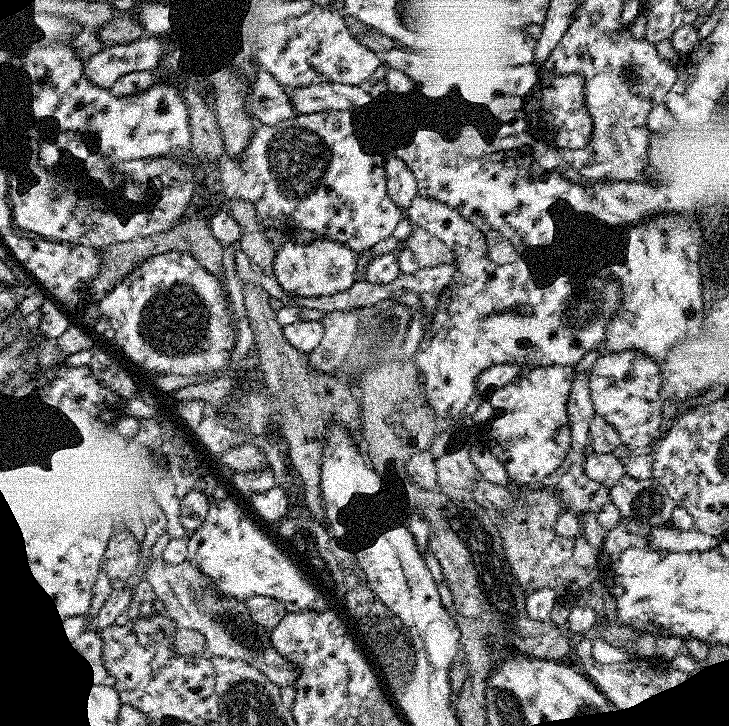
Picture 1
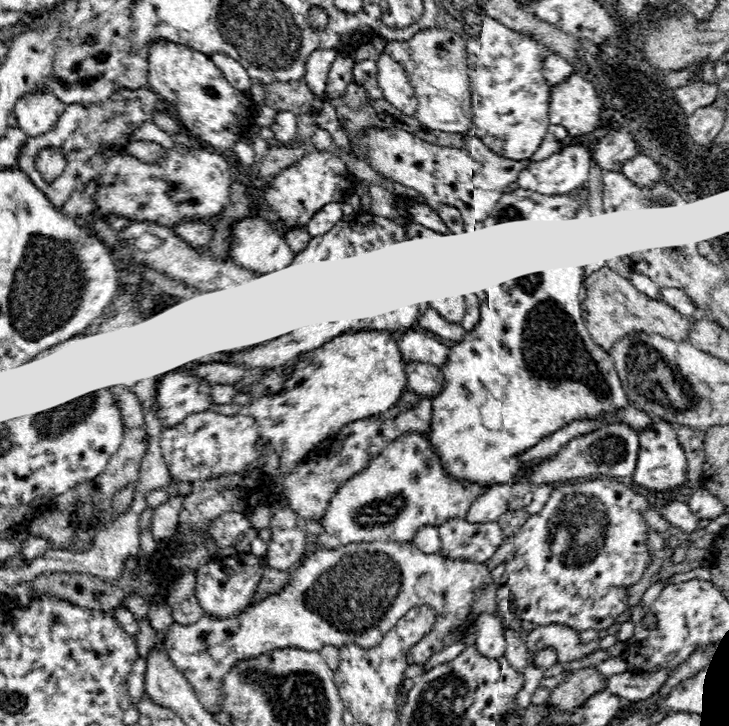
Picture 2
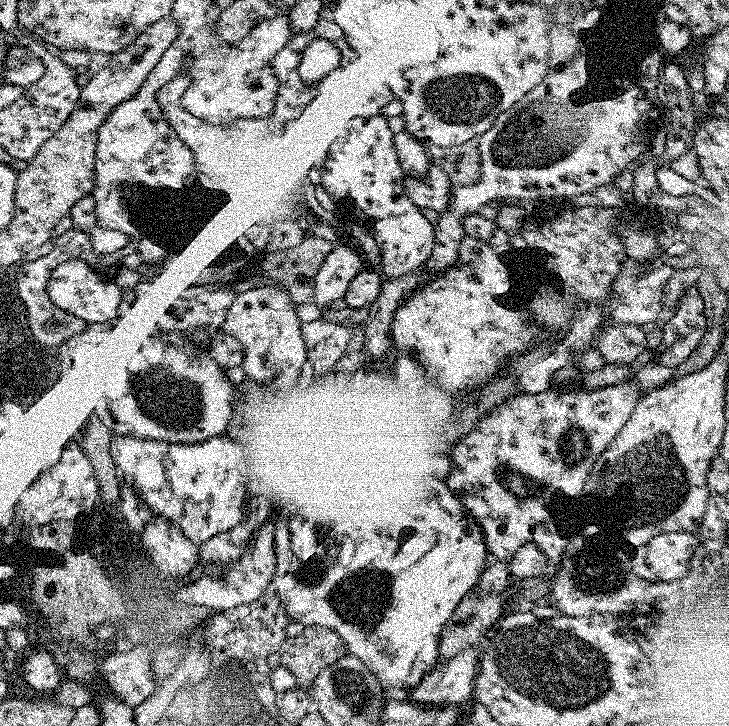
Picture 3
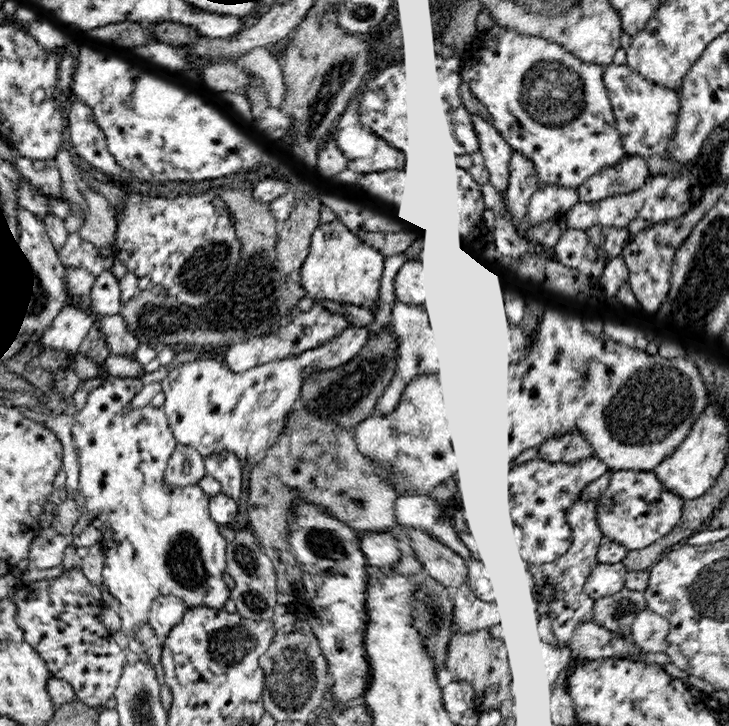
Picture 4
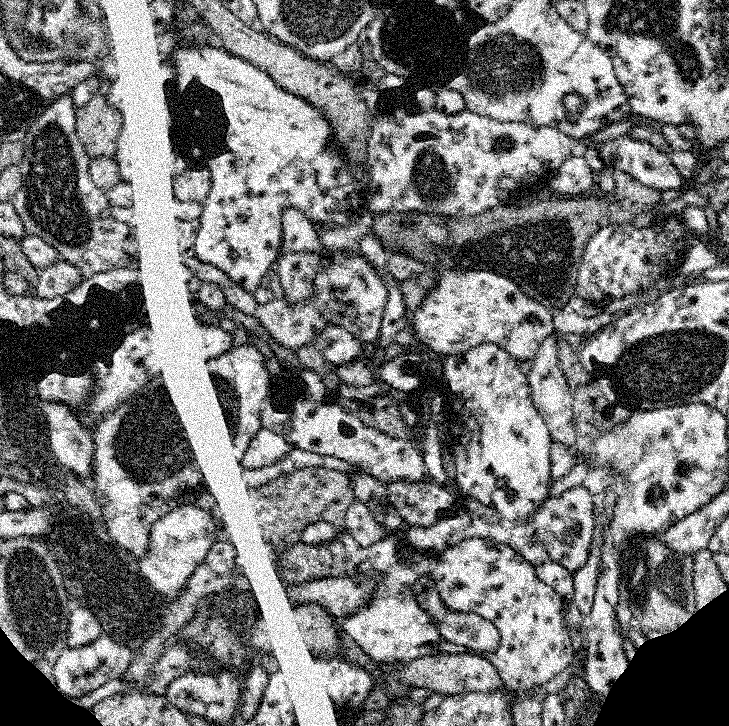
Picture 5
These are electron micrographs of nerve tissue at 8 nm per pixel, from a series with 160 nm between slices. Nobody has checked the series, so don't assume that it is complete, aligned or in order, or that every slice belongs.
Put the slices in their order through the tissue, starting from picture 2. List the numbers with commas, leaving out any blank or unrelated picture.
2, 3, 5, 4, 1

